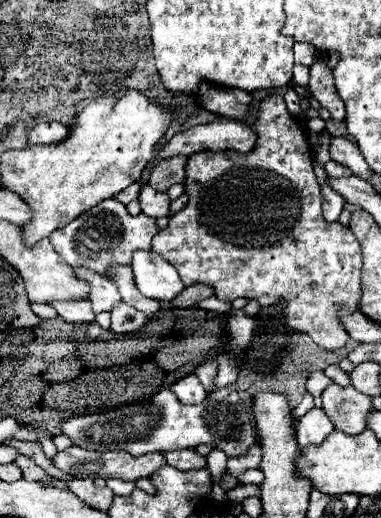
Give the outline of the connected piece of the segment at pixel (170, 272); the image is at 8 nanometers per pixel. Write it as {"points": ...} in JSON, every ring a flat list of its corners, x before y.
{"points":[[155,252,133,254,133,278,139,292,153,300,173,300,185,288,177,270]]}

